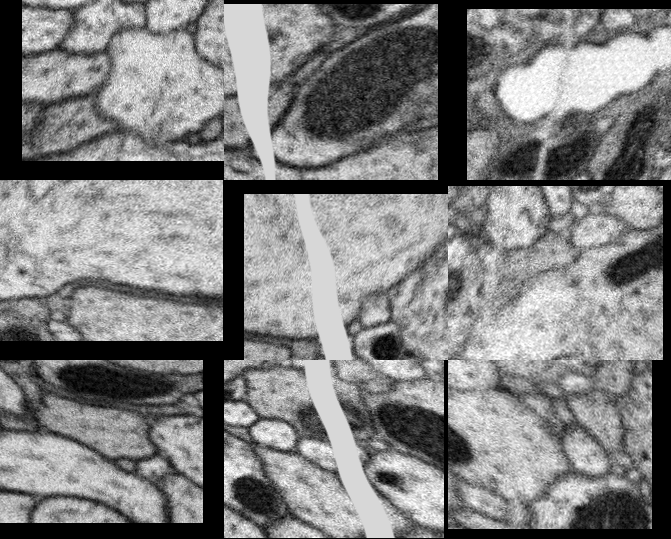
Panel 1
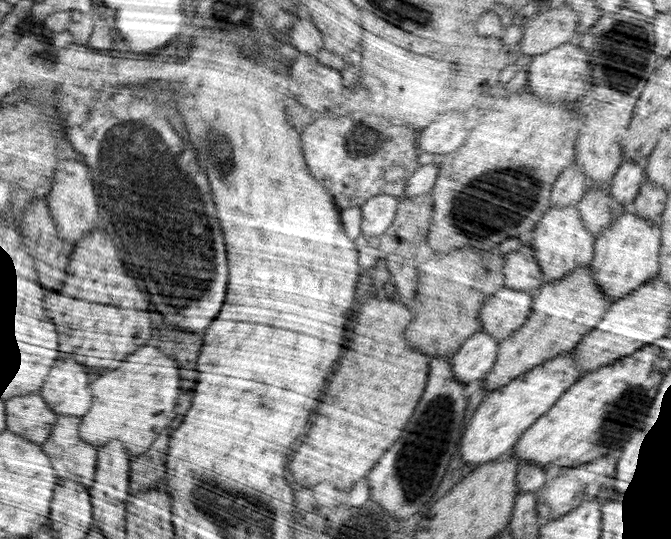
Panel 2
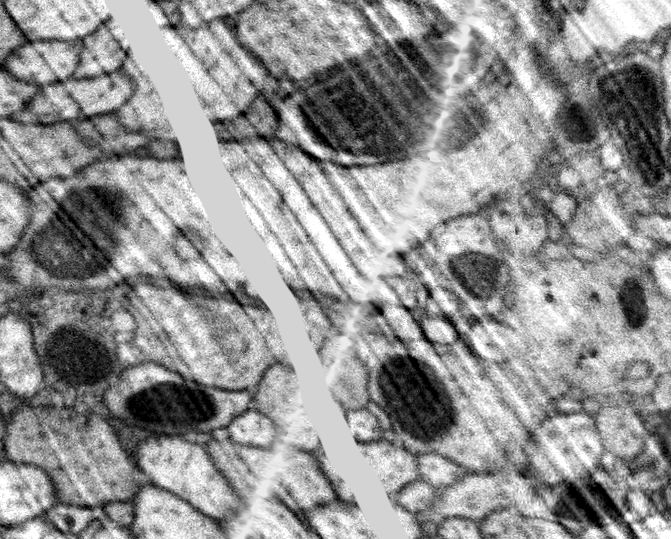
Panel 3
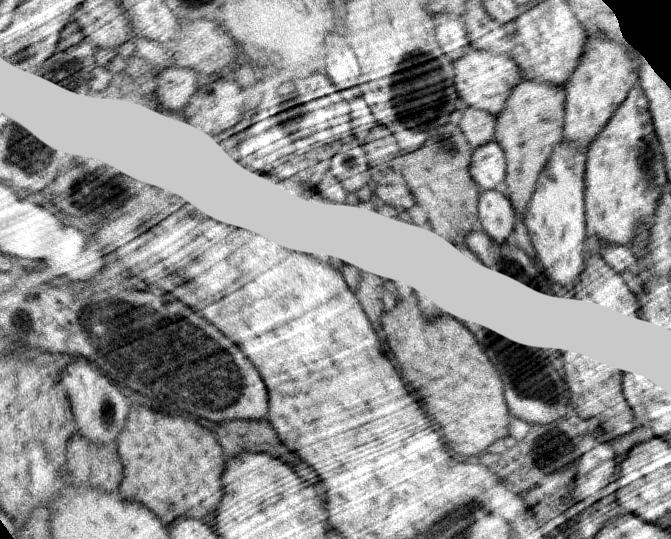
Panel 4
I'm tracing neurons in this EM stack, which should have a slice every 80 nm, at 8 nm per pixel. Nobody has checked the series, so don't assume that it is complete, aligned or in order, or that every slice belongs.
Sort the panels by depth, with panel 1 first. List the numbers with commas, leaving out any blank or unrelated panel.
1, 4, 2, 3

